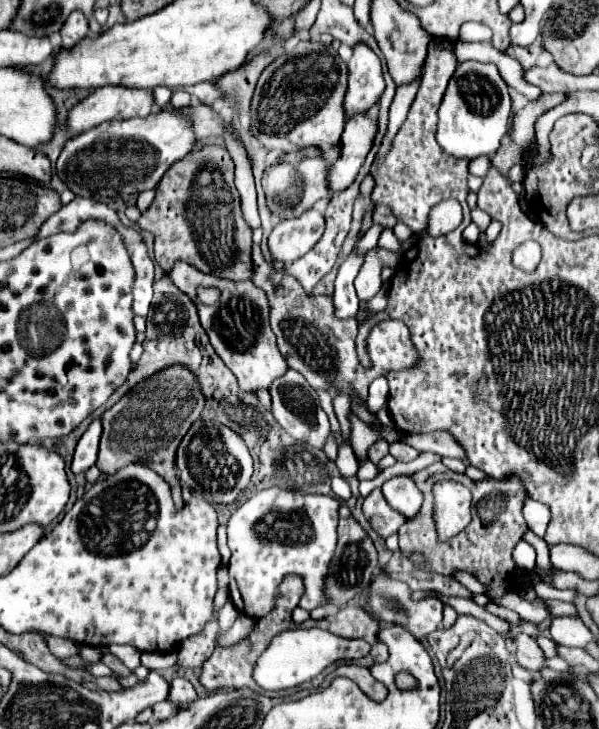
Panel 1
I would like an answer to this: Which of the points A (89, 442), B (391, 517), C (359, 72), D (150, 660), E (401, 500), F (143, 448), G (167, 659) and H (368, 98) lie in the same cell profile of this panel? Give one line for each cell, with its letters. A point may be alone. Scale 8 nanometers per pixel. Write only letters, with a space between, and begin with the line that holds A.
A
B
C H
D G
E
F

